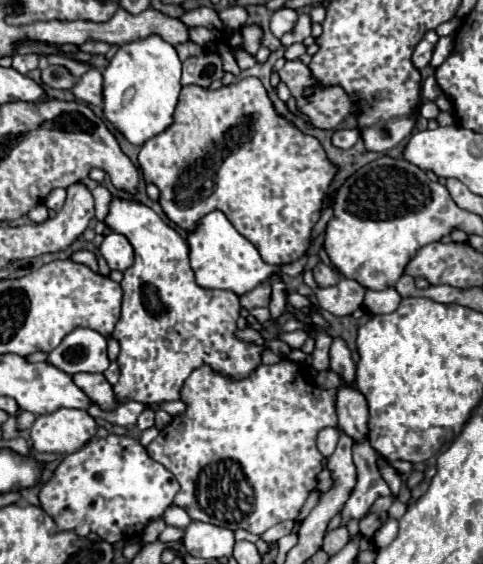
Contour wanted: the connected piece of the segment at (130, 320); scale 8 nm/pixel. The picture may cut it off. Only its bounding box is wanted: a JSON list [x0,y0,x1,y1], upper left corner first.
[104,196,262,406]

